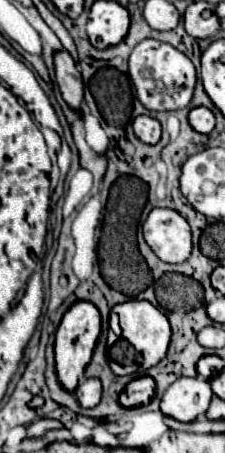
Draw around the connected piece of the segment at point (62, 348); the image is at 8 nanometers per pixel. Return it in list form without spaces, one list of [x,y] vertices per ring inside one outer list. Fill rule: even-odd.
[[[81,300],[65,312],[65,316],[59,324],[59,330],[57,330],[57,340],[55,340],[55,370],[57,370],[59,384],[67,392],[75,392],[79,378],[83,376],[83,370],[93,356],[93,348],[97,344],[99,332],[101,332],[101,318],[93,304]]]

